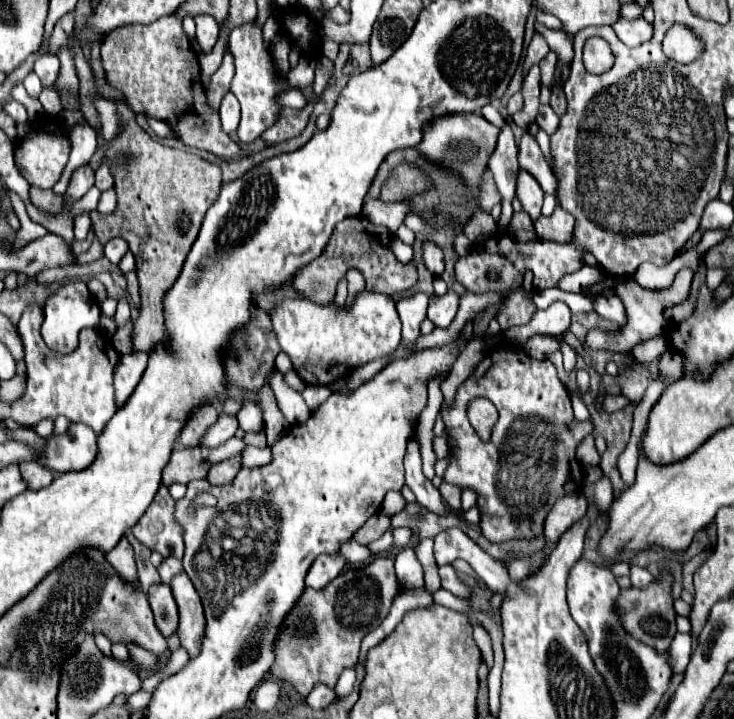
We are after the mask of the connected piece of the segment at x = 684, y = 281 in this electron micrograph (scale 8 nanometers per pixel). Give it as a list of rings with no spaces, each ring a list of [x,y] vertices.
[[[681,269],[675,277],[673,287],[665,289],[665,291],[647,291],[631,279],[615,283],[613,293],[623,301],[623,305],[627,309],[627,325],[621,327],[615,333],[607,333],[607,331],[601,331],[601,329],[591,329],[589,335],[587,335],[587,341],[585,341],[587,347],[591,347],[591,349],[609,349],[609,351],[631,351],[637,343],[647,341],[647,339],[657,337],[657,335],[663,335],[665,325],[667,325],[667,321],[663,317],[663,311],[671,305],[677,305],[677,303],[685,301],[685,297],[689,295],[691,279],[693,279],[693,271],[691,269]]]

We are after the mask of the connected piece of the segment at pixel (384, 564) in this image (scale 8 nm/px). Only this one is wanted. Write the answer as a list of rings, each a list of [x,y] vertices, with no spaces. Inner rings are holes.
[[[375,557],[369,565],[343,571],[335,581],[331,581],[321,591],[305,589],[299,603],[295,605],[295,609],[291,611],[291,615],[287,617],[287,621],[283,625],[283,631],[281,631],[281,637],[277,643],[277,657],[271,667],[271,673],[275,673],[275,677],[279,677],[279,679],[289,681],[301,697],[307,697],[317,683],[323,683],[333,689],[341,671],[345,667],[353,667],[357,663],[359,645],[361,645],[363,637],[369,631],[373,631],[387,617],[395,595],[401,591],[393,563],[395,561],[391,557]]]

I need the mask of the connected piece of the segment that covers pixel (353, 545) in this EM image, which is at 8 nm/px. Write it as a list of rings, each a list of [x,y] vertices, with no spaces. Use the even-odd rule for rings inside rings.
[[[353,539],[340,545],[340,553],[347,565],[361,565],[361,563],[365,563],[365,561],[371,559],[369,549],[363,547],[363,545],[359,545],[359,543],[353,541]]]

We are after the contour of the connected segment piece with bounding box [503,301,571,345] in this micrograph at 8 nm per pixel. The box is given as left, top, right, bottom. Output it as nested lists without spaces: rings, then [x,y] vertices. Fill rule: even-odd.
[[[563,301],[551,303],[543,311],[535,311],[527,325],[509,327],[503,335],[519,345],[535,335],[563,335],[571,325],[571,311]]]

